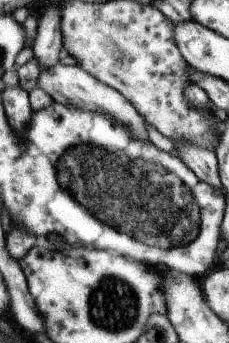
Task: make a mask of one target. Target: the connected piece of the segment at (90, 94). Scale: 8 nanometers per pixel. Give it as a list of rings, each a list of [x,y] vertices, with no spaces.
[[[58,63],[52,69],[43,69],[38,76],[38,87],[59,103],[69,104],[85,111],[109,114],[118,122],[125,124],[132,131],[134,137],[150,143],[147,128],[145,128],[147,126],[146,120],[138,112],[138,109],[121,92],[101,82],[79,64],[63,66]]]

